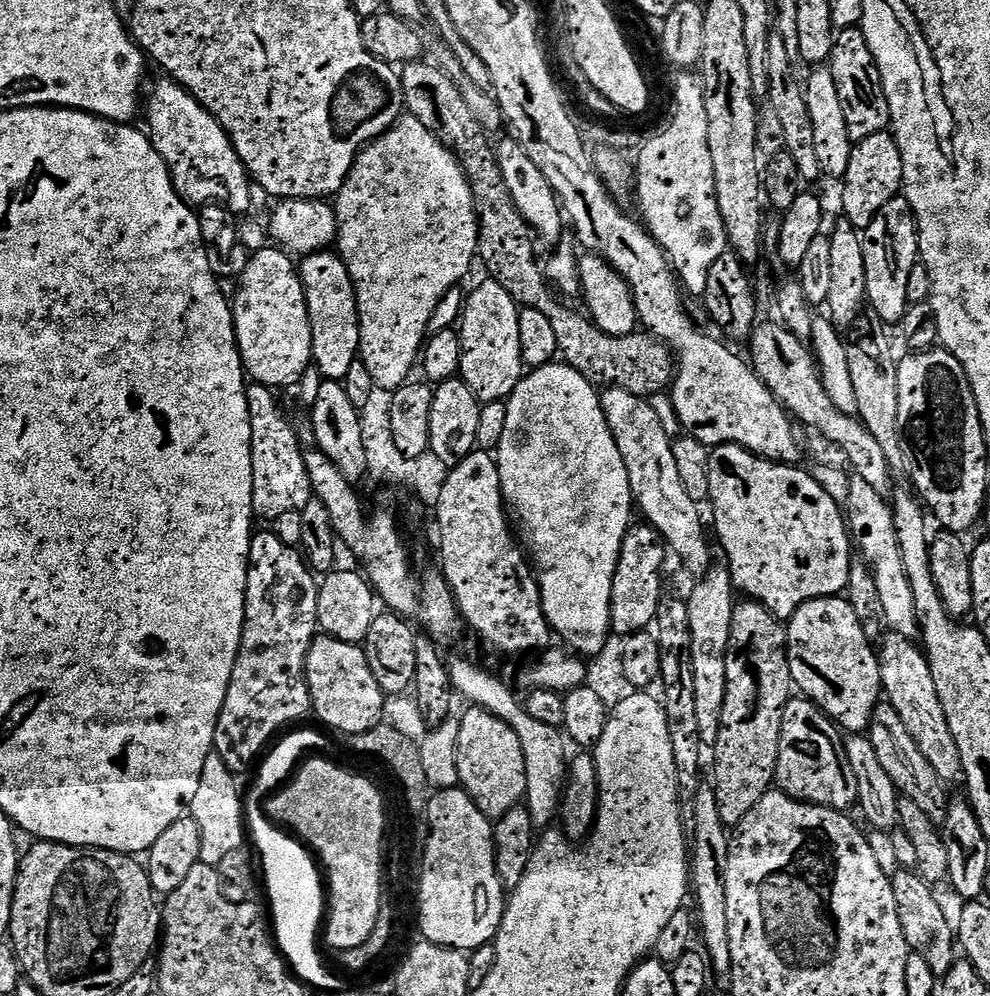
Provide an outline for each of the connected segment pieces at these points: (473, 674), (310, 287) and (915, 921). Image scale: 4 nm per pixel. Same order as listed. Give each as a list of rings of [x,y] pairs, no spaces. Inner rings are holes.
[[[466,658],[450,660],[450,678],[454,690],[468,700],[467,703],[486,709],[500,721],[506,722],[518,734],[522,742],[522,754],[526,765],[525,803],[531,822],[538,830],[547,829],[557,817],[561,807],[561,800],[568,781],[569,757],[566,756],[568,742],[565,733],[556,727],[547,726],[535,718],[525,709],[521,699],[517,698],[513,690],[498,677],[480,668]]]
[[[332,250],[303,257],[299,261],[298,271],[310,310],[315,371],[320,371],[324,380],[343,382],[360,354],[360,311],[356,301],[356,283],[352,281],[344,259]]]
[[[901,870],[896,872],[890,878],[892,881],[892,889],[894,890],[894,902],[898,906],[898,918],[902,922],[902,934],[906,934],[906,942],[912,952],[922,954],[922,958],[929,964],[930,970],[934,970],[934,974],[938,978],[942,978],[952,969],[952,965],[958,959],[958,944],[954,939],[954,924],[948,916],[944,913],[944,908],[940,905],[940,900],[935,896],[933,885],[928,884],[917,875],[915,871]]]

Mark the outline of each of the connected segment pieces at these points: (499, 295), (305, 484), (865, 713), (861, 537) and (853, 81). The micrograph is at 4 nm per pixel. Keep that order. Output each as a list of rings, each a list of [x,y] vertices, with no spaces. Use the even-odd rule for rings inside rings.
[[[488,278],[468,296],[464,304],[464,321],[458,325],[462,342],[459,379],[480,401],[481,405],[507,401],[518,382],[526,375],[522,358],[522,338],[518,332],[521,305],[517,304],[498,281]]]
[[[249,383],[247,388],[247,405],[250,406],[251,416],[251,454],[254,466],[254,502],[252,510],[257,519],[276,520],[288,514],[300,514],[314,498],[309,471],[306,470],[303,447],[295,430],[287,421],[281,406],[274,398],[275,393],[264,384]]]
[[[843,595],[806,602],[787,621],[793,685],[845,733],[867,733],[882,700],[880,658],[854,606]]]
[[[853,475],[849,479],[846,523],[859,555],[868,563],[874,578],[878,582],[878,598],[882,598],[882,610],[884,611],[883,623],[900,636],[907,636],[909,638],[919,637],[920,627],[918,626],[918,618],[914,610],[914,590],[910,590],[910,578],[906,576],[906,566],[902,562],[902,550],[898,546],[898,534],[894,530],[891,503],[885,497],[880,496],[878,490],[874,490],[874,486],[870,486],[870,482],[866,482],[858,475]]]
[[[859,27],[843,29],[837,35],[830,69],[845,111],[850,139],[853,142],[859,142],[885,131],[893,121],[886,90],[882,86],[882,78],[874,62],[874,54],[870,54],[870,46]]]

